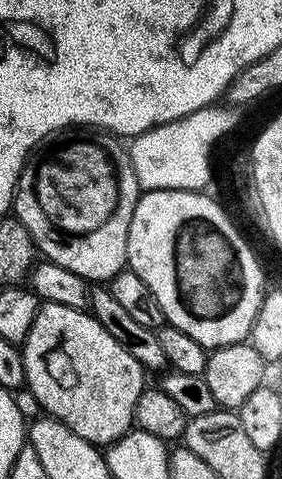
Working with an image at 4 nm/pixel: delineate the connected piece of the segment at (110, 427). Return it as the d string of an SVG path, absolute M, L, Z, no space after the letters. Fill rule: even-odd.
M42 302L20 349L24 360L25 387L36 396L41 409L49 417L63 422L76 432L76 436L99 448L105 448L130 433L134 426L136 400L140 400L140 392L148 386L147 375L142 365L106 331L104 324L94 319L93 313L55 302Z

